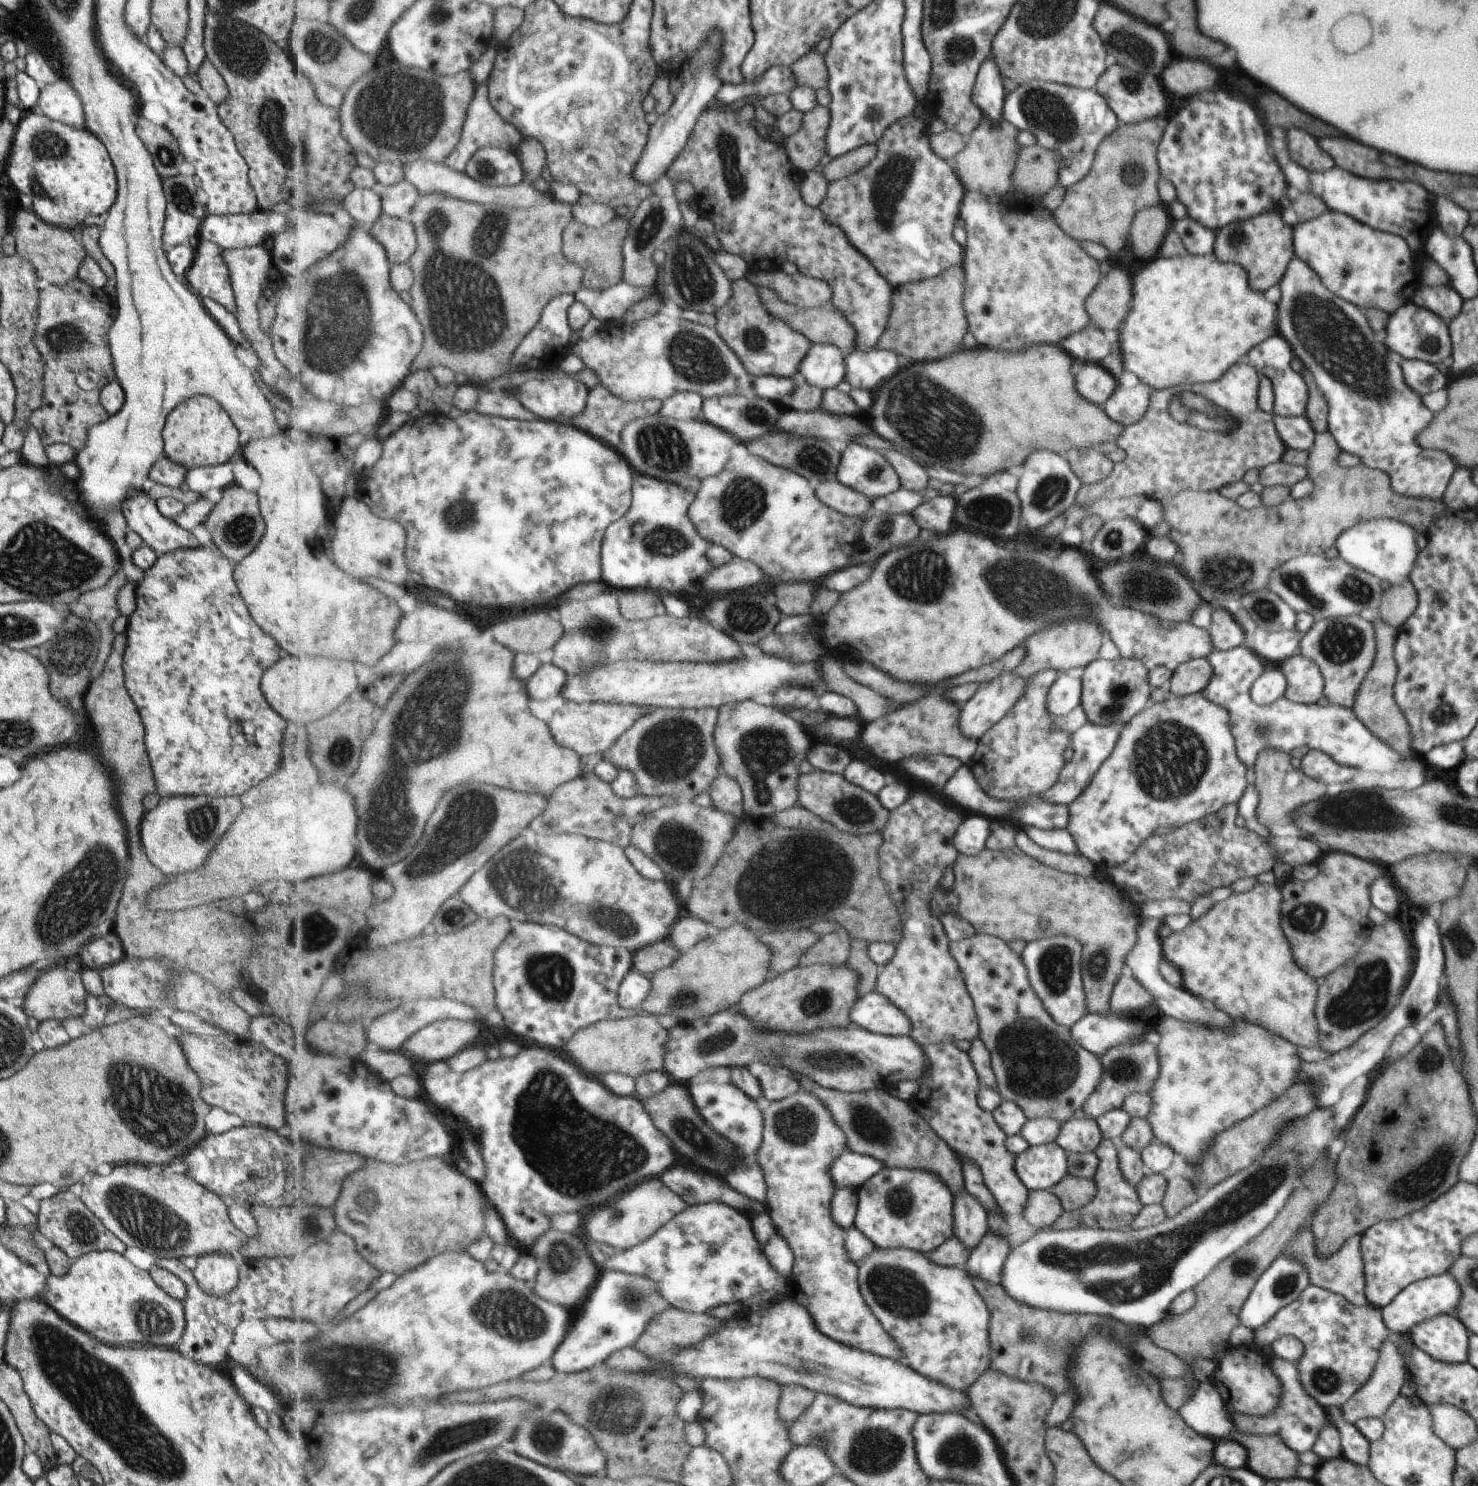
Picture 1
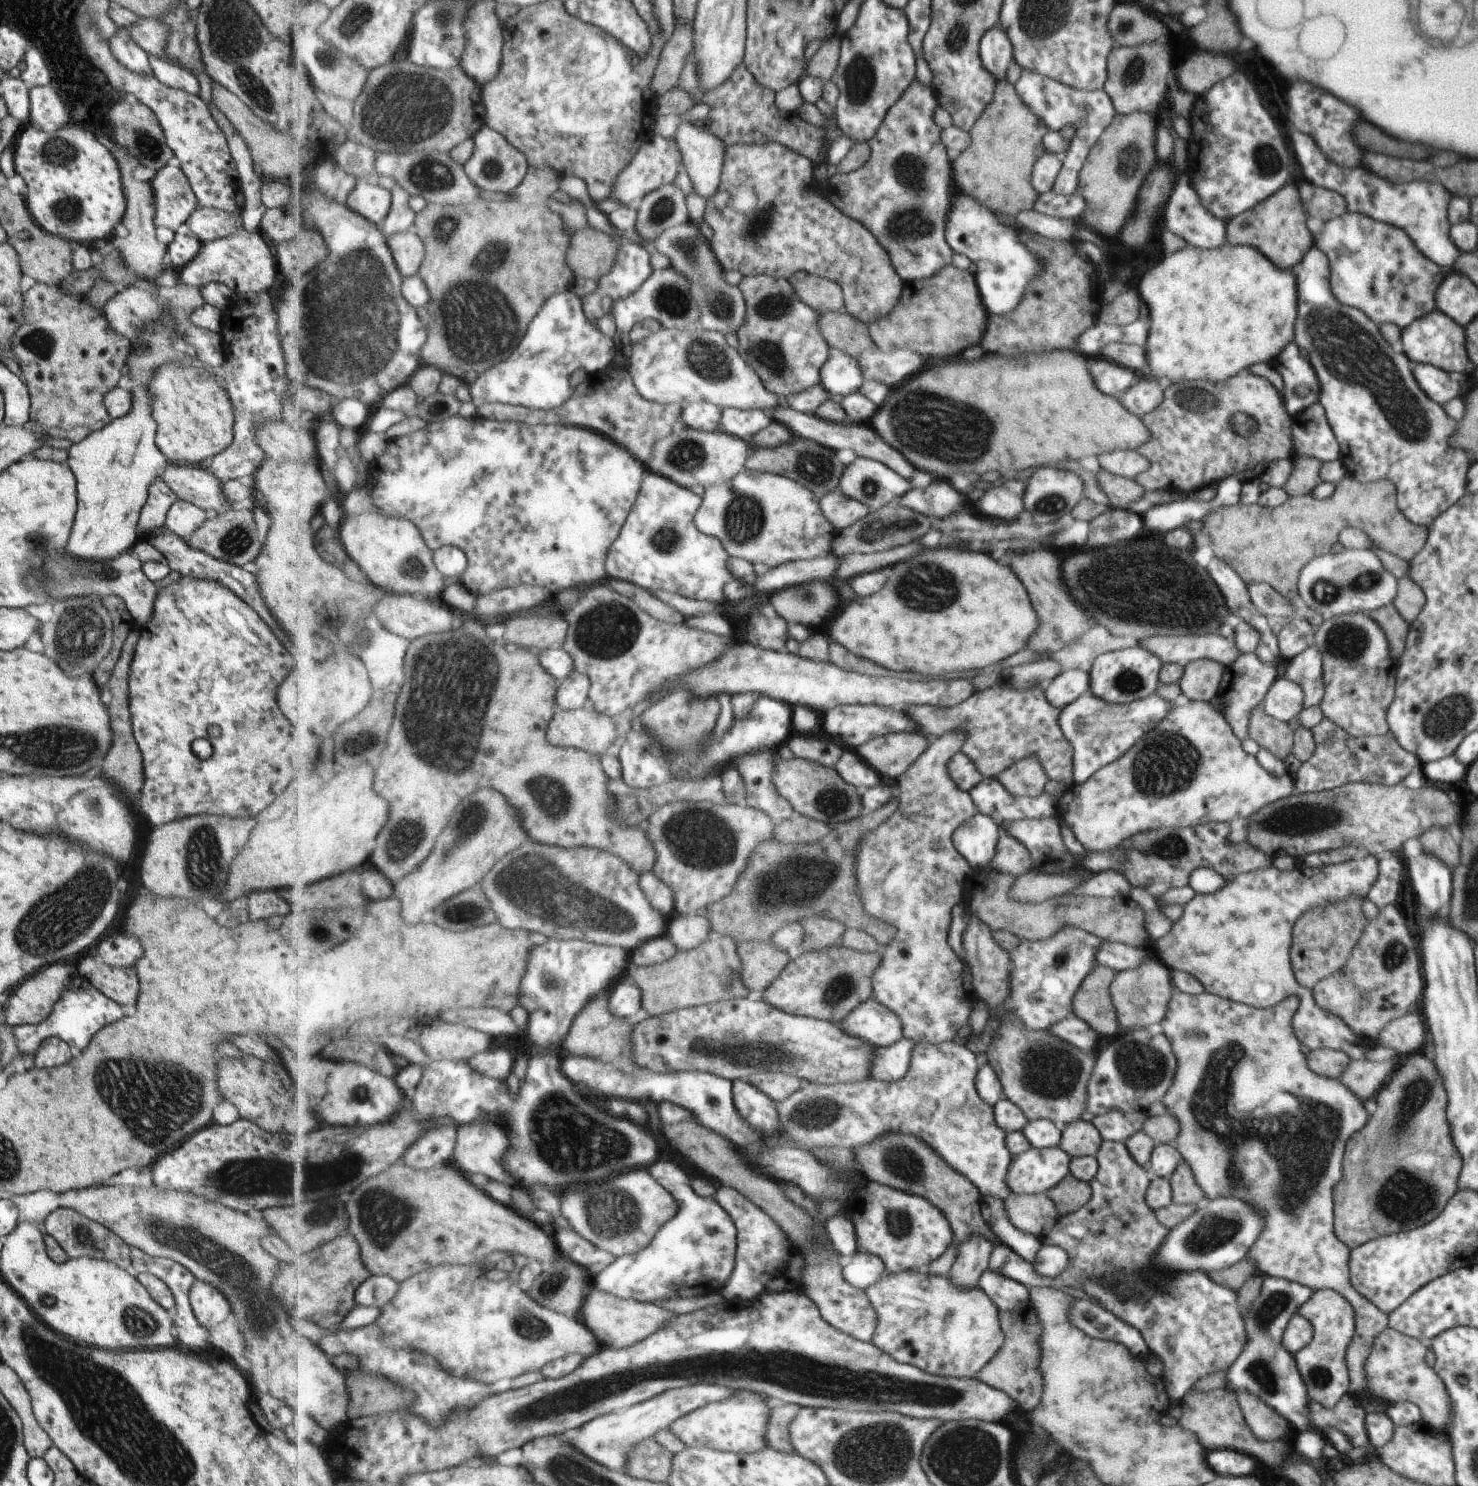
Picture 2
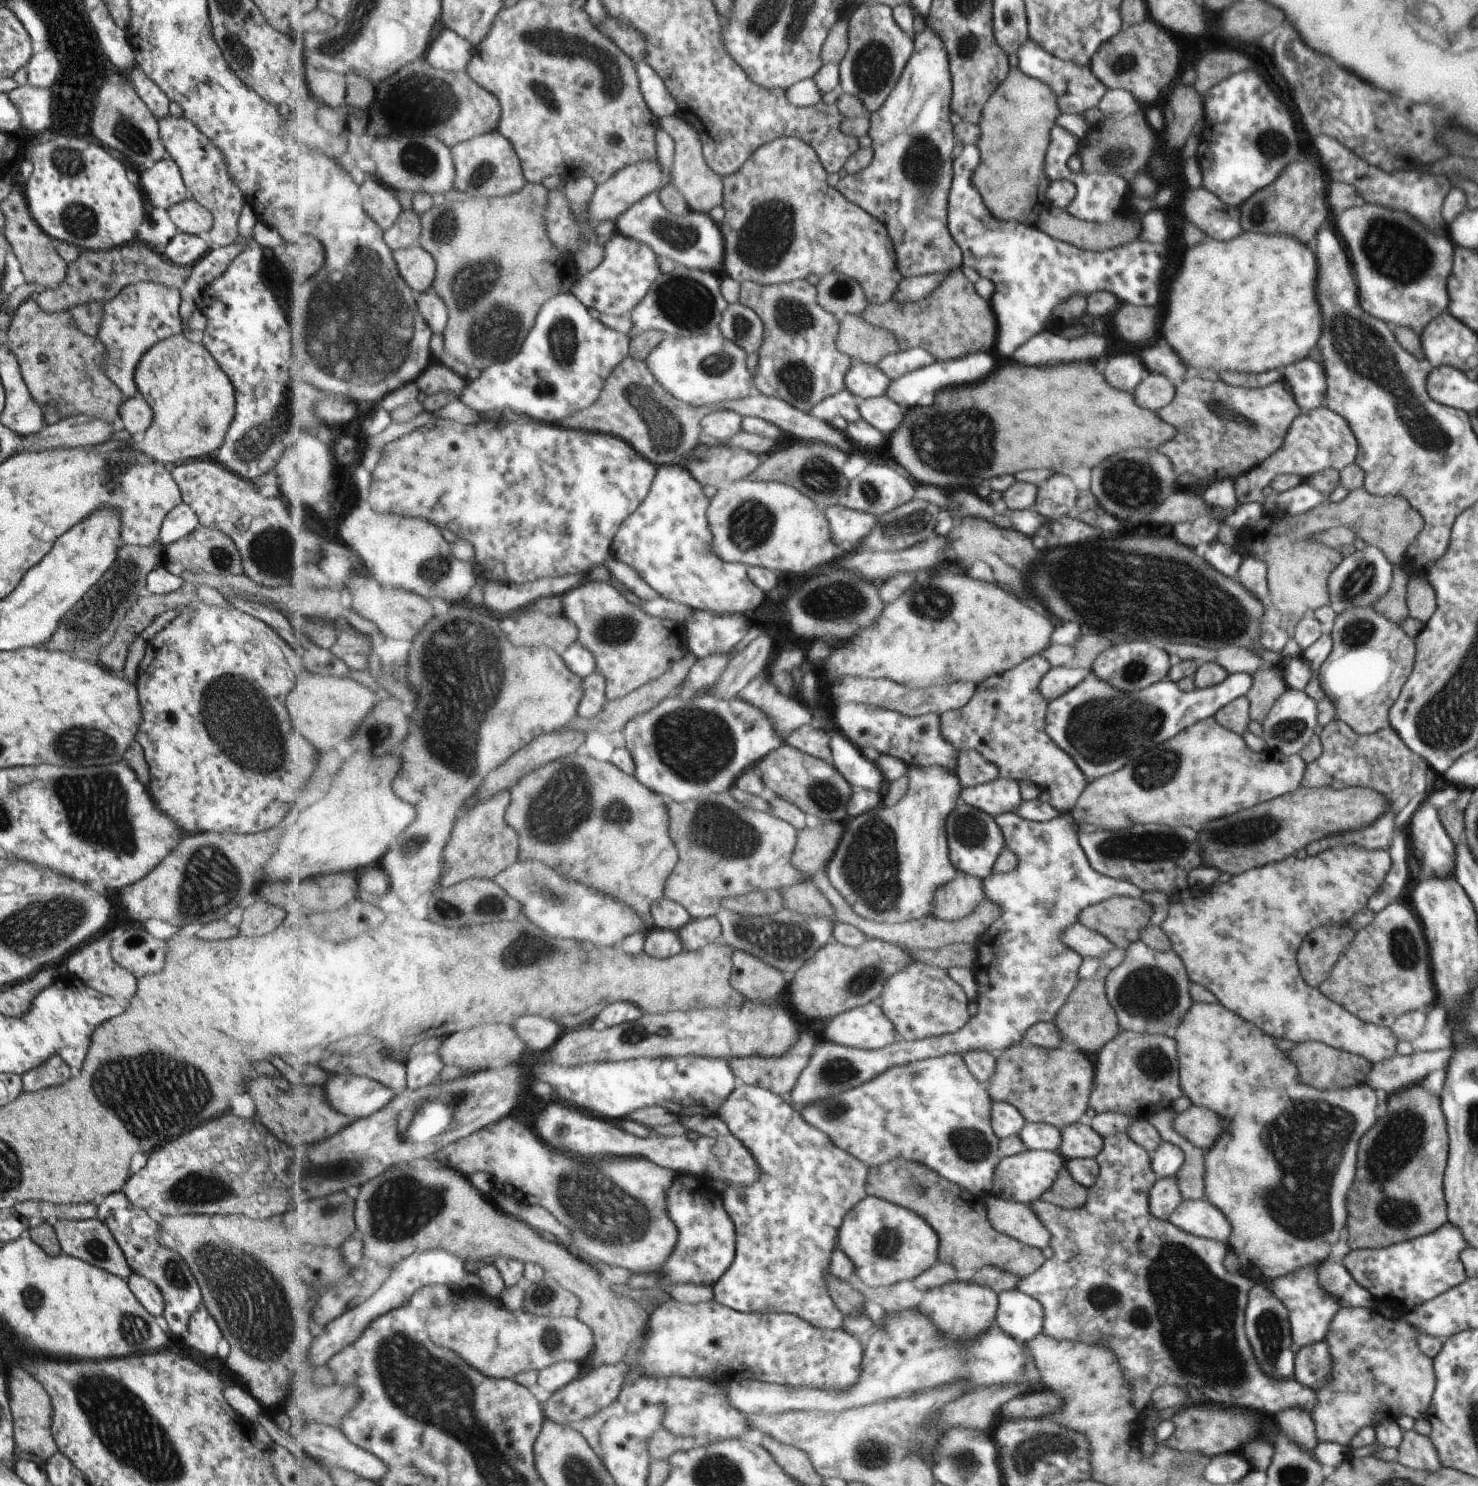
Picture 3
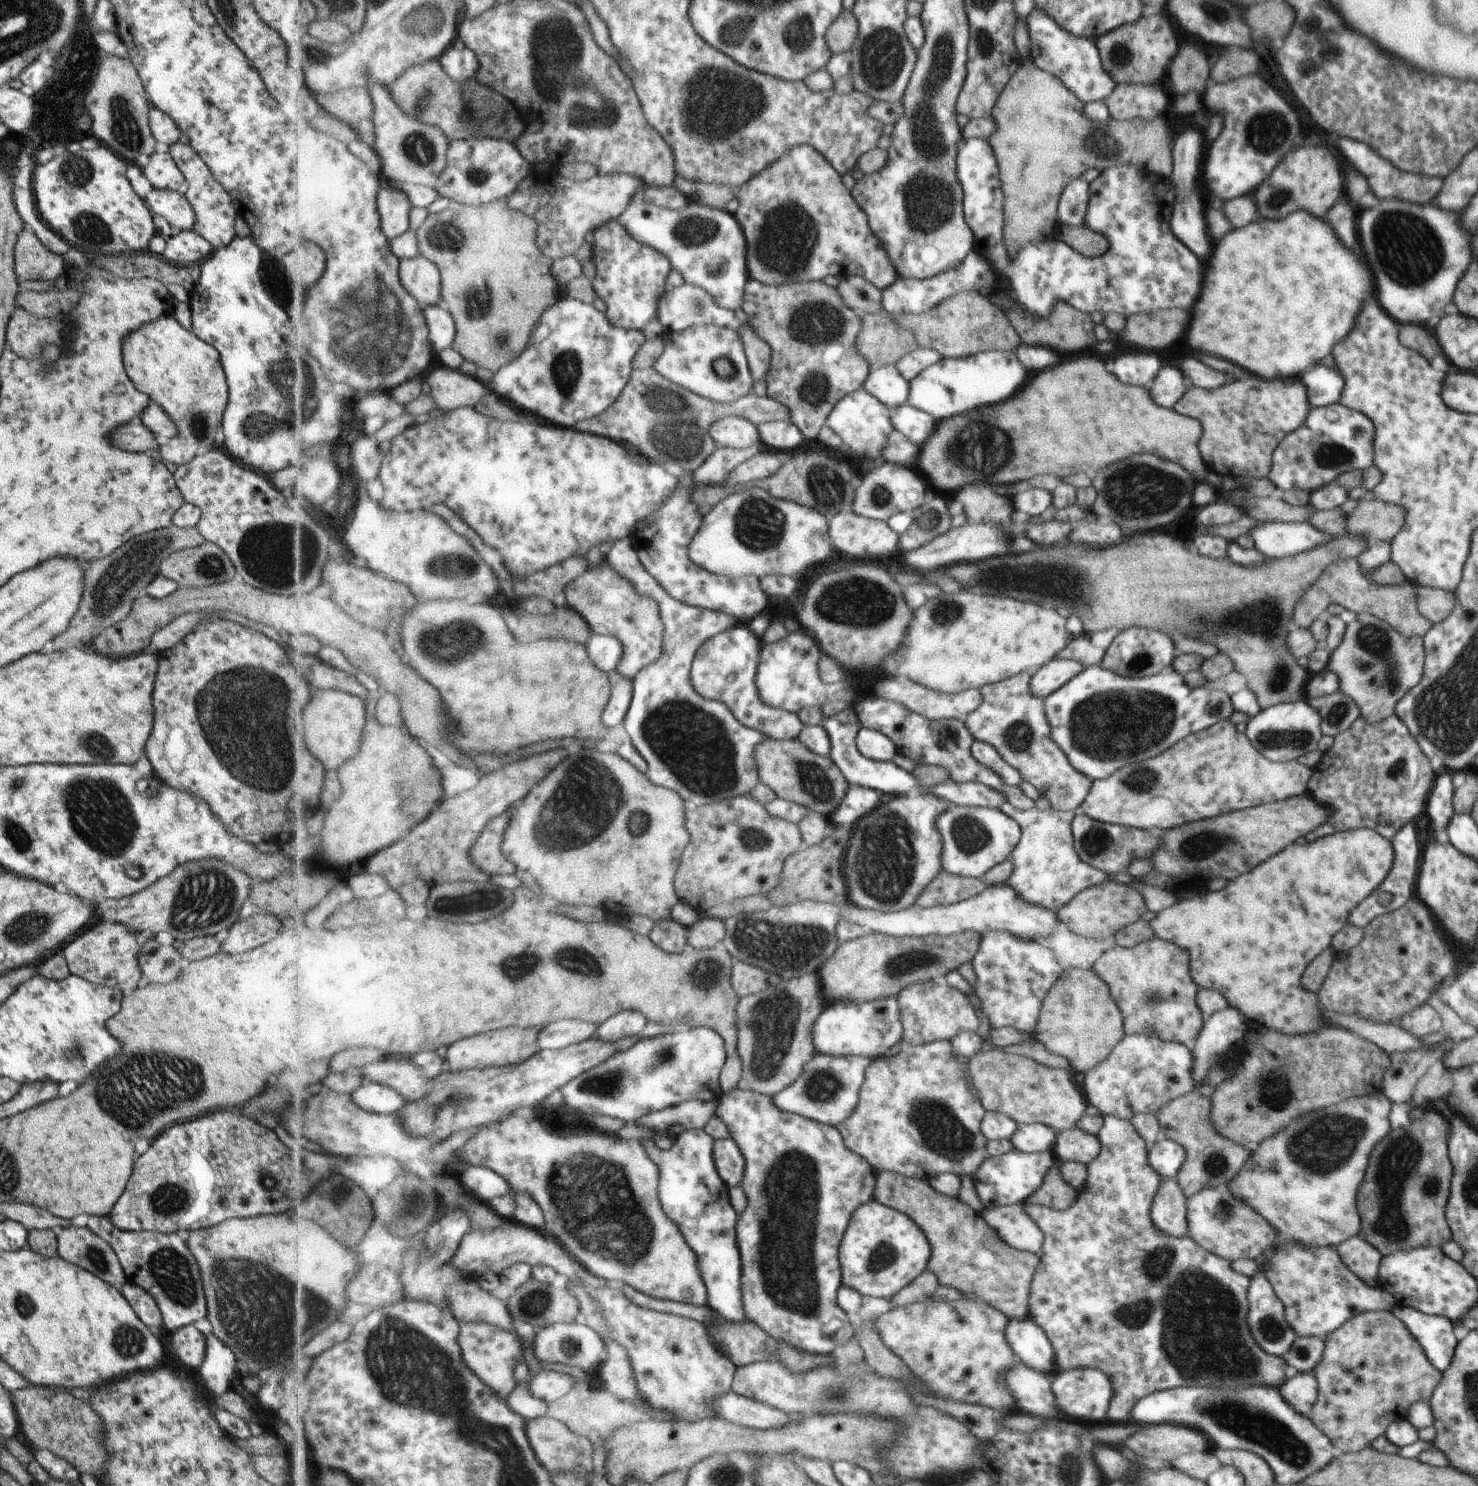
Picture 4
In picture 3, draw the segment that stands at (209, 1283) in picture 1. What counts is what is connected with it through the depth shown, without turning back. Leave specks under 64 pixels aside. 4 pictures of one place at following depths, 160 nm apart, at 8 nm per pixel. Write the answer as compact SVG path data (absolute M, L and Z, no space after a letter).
M200 1304L187 1322L187 1329L181 1336L181 1342L187 1348L192 1348L194 1354L199 1352L203 1356L214 1356L217 1344L221 1339L221 1332L219 1332L215 1320Z

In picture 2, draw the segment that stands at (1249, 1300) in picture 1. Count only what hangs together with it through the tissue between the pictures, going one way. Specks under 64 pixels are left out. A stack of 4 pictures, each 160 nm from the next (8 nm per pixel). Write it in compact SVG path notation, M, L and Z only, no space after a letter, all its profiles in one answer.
M1262 1276L1259 1294L1245 1316L1245 1348L1233 1362L1231 1370L1227 1372L1227 1386L1231 1390L1249 1388L1249 1392L1257 1392L1265 1404L1273 1404L1277 1412L1285 1412L1288 1424L1297 1430L1311 1430L1322 1439L1322 1454L1327 1461L1338 1457L1338 1451L1326 1440L1324 1430L1314 1427L1310 1422L1306 1387L1297 1371L1294 1356L1280 1344L1281 1334L1287 1322L1297 1313L1301 1304L1311 1295L1313 1290L1299 1283L1283 1280L1283 1278Z

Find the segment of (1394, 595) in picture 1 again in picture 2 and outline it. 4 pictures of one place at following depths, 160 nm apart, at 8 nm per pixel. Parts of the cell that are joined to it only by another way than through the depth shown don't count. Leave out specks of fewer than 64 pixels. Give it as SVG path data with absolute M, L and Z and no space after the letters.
M1406 576L1396 580L1396 594L1391 604L1405 623L1416 620L1424 603L1425 598L1419 586Z

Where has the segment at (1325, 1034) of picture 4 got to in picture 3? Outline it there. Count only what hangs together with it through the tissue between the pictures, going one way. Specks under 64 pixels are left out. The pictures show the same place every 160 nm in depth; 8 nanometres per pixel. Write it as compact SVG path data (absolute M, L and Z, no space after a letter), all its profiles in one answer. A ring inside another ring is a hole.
M1298 1043L1296 1048L1285 1050L1285 1056L1293 1062L1297 1069L1301 1084L1316 1088L1317 1090L1329 1090L1329 1088L1349 1088L1349 1086L1361 1086L1363 1074L1368 1074L1372 1064L1364 1057L1345 1053L1339 1048L1328 1047L1322 1043ZM1191 1105L1187 1110L1175 1113L1173 1130L1185 1140L1193 1142L1197 1148L1207 1149L1221 1138L1225 1124L1221 1122L1221 1116L1213 1114L1211 1110Z

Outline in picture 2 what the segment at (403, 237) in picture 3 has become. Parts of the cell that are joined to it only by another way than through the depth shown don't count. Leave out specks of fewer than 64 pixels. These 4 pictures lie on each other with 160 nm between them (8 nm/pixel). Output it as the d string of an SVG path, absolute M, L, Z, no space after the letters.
M395 185L390 192L392 203L388 215L381 224L387 238L395 233L415 230L416 216L418 215L411 206L411 194L404 186Z

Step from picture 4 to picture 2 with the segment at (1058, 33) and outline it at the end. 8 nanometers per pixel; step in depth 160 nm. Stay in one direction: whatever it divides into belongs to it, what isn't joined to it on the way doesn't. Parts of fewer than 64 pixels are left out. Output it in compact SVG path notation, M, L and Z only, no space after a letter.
M1021 70L1020 78L1015 82L1015 90L1017 97L1024 103L1024 106L1031 113L1034 113L1034 116L1041 123L1044 123L1047 132L1059 131L1064 126L1071 126L1075 131L1067 152L1061 157L1060 170L1051 190L1057 195L1074 195L1079 184L1078 173L1086 156L1115 116L1111 98L1103 89L1096 89L1095 91L1073 89L1039 73L1023 70Z

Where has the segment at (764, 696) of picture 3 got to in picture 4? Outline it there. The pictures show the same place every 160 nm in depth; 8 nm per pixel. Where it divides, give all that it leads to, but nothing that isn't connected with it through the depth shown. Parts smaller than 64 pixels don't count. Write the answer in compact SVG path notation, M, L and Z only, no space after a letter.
M740 623L739 626L736 624L730 630L710 637L697 650L691 672L693 687L705 699L722 701L747 728L761 730L766 737L776 740L800 738L805 727L795 712L771 708L761 700L757 674L761 663L762 644L761 638L755 636L746 624Z

